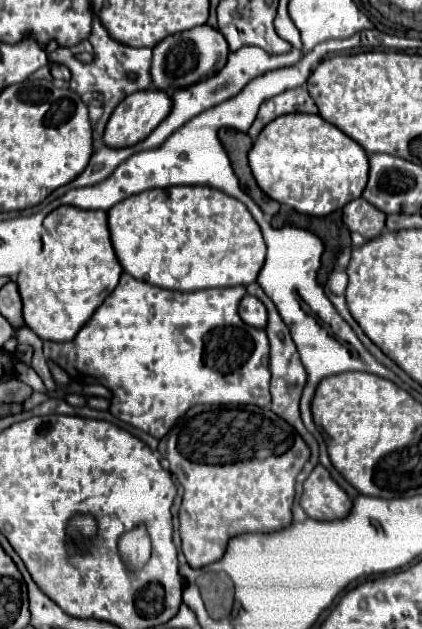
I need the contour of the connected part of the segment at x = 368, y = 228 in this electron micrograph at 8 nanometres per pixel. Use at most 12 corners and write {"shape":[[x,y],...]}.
{"shape":[[363,197],[343,209],[343,223],[375,239],[387,215]]}

